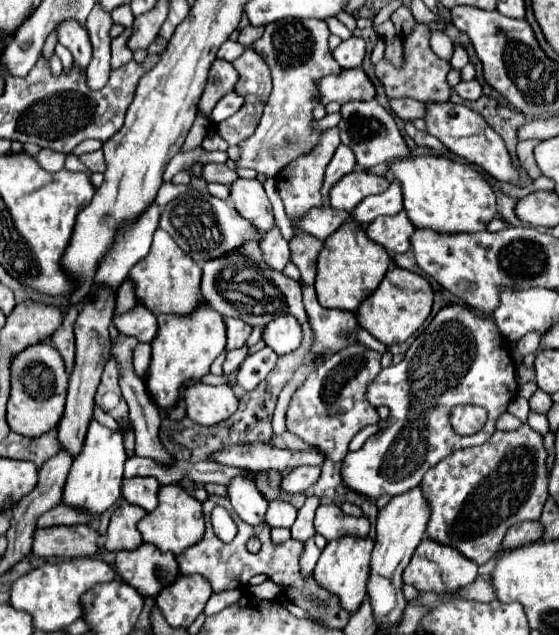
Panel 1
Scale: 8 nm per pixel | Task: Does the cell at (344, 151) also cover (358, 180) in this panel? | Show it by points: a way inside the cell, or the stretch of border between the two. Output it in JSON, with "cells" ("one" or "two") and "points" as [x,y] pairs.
{"cells":"two","points":[[328,203],[332,186],[340,178],[353,172],[355,167],[357,167]]}

